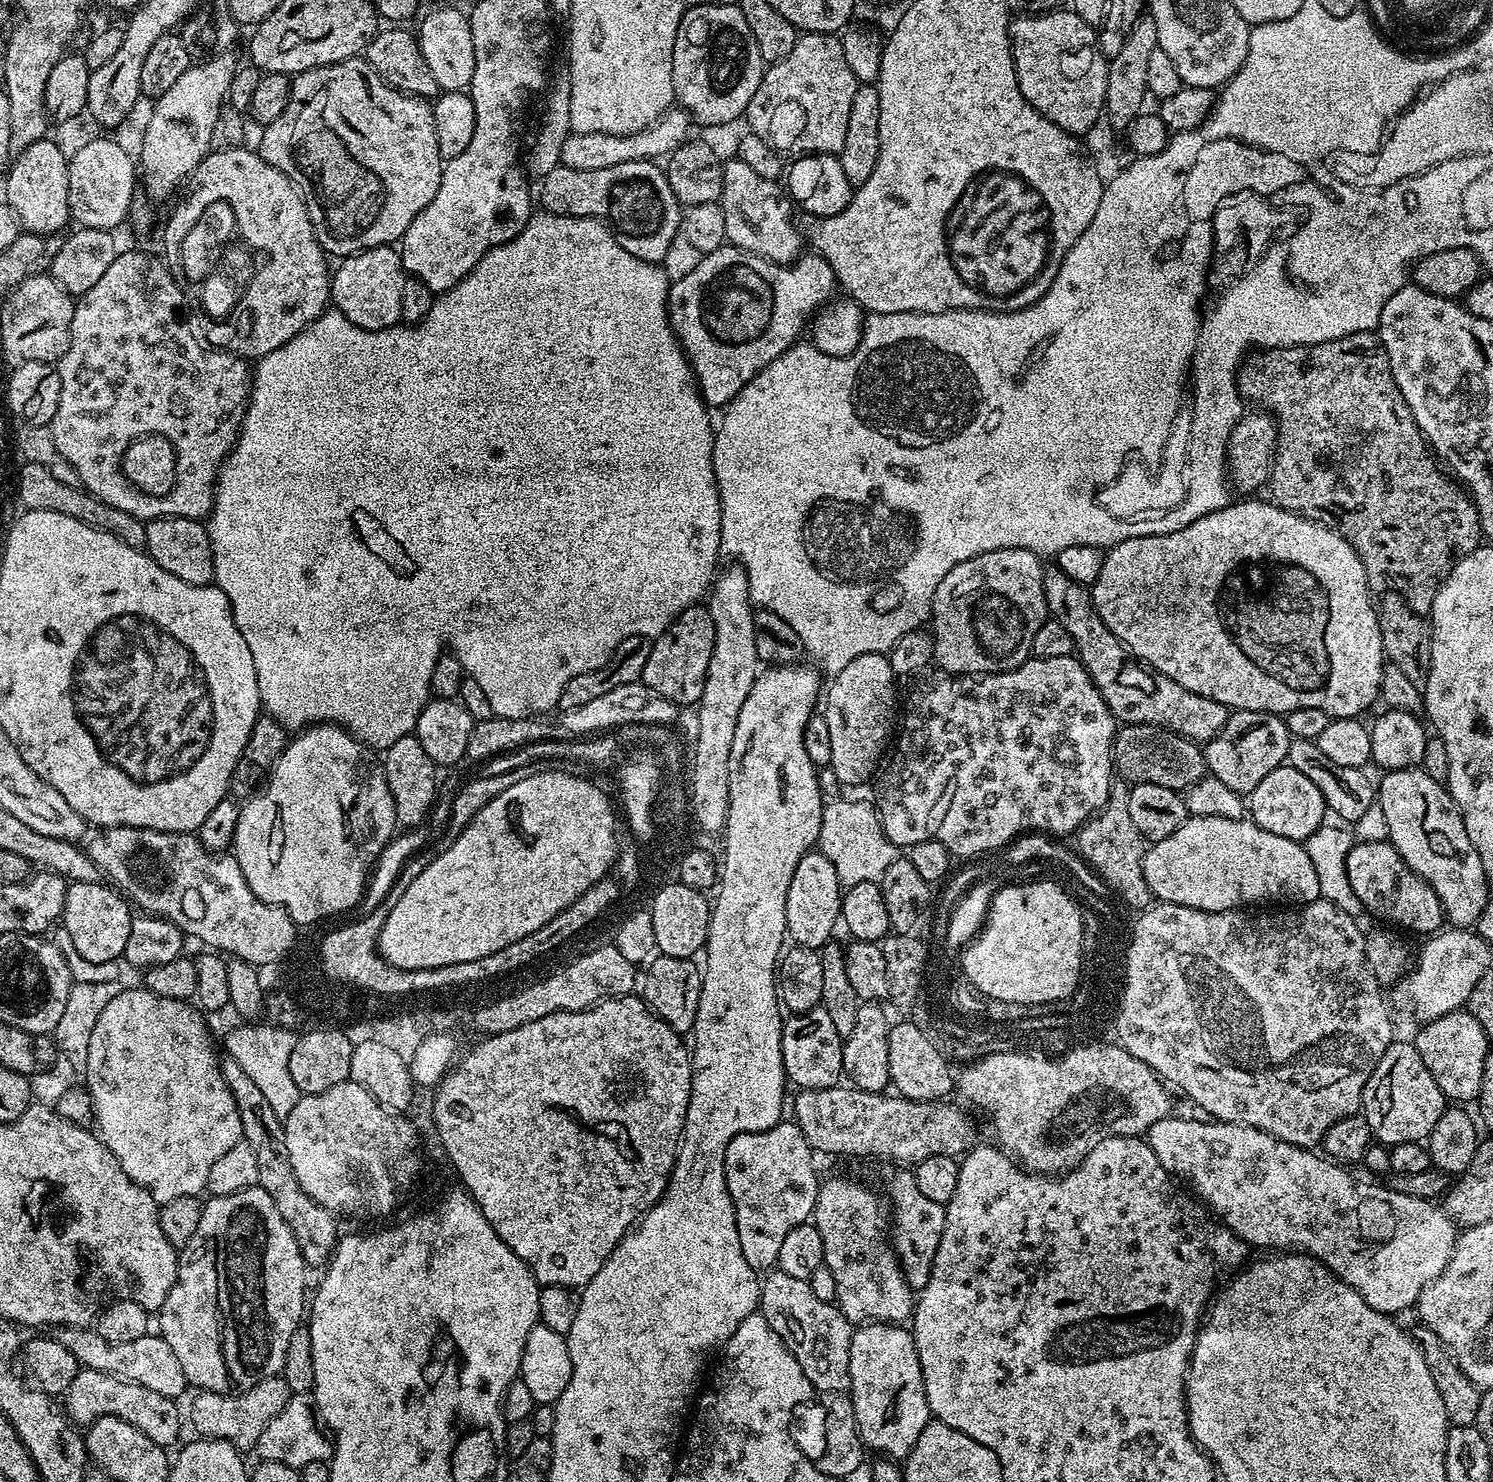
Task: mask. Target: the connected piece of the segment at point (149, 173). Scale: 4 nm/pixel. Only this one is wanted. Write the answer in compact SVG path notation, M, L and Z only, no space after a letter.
M221 54L205 59L203 62L193 63L174 81L174 86L166 90L166 94L155 97L152 113L148 116L148 125L144 128L144 137L140 140L140 156L138 154L138 168L142 173L142 184L148 187L150 195L156 198L164 198L176 187L183 185L191 177L192 173L211 149L211 135L214 122L226 107L228 91L232 76L236 73L237 61L231 60L231 55Z

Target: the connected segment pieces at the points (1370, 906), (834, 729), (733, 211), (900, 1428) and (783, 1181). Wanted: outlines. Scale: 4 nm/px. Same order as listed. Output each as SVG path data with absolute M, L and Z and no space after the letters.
M1388 840L1353 843L1346 858L1346 874L1365 913L1373 912L1400 930L1409 928L1412 932L1423 934L1441 931L1445 918L1438 894L1434 894L1432 887L1418 874L1414 874L1410 866L1406 866L1402 854L1398 854L1398 850Z
M875 652L854 658L854 662L846 666L846 670L831 677L830 683L832 685L829 688L827 685L826 695L822 700L822 715L826 718L826 726L830 726L830 772L844 784L864 784L868 779L869 783L881 763L882 753L890 743L892 729L898 724L897 674L890 666L887 655Z
M725 159L723 166L722 194L718 203L725 214L725 241L731 247L776 264L791 264L801 255L802 233L794 216L792 220L794 205L787 191L777 181L762 178L762 174L750 170L741 160Z
M869 1322L859 1325L850 1342L850 1382L854 1418L858 1418L865 1449L872 1451L873 1448L881 1457L897 1462L907 1460L910 1450L914 1450L914 1442L918 1442L918 1434L922 1434L930 1422L922 1366L918 1362L918 1350L911 1331L898 1324Z
M781 1122L770 1130L738 1134L726 1146L726 1186L730 1190L730 1198L734 1206L734 1214L738 1222L738 1242L742 1242L742 1255L746 1262L757 1270L776 1268L778 1250L785 1240L786 1234L794 1230L794 1226L805 1223L816 1208L816 1195L821 1181L816 1180L816 1164L812 1147L806 1142L802 1130L795 1122Z

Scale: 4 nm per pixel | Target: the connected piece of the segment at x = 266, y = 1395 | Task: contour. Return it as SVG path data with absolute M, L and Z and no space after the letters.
M280 1374L253 1383L238 1392L237 1396L232 1396L222 1392L197 1391L197 1396L192 1400L192 1424L200 1431L197 1433L201 1437L225 1440L237 1450L252 1450L258 1438L262 1438L262 1430L266 1430L266 1426L277 1414L282 1414L282 1406L286 1406L293 1393Z

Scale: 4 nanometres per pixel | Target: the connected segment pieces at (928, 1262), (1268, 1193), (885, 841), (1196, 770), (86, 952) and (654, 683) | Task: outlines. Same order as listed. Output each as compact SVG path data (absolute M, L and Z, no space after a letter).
M896 1170L888 1182L888 1202L893 1224L890 1228L890 1243L899 1258L900 1267L907 1278L907 1284L914 1292L919 1292L929 1281L934 1254L945 1229L945 1205L924 1197L918 1184L908 1170Z
M1179 1114L1162 1118L1158 1122L1154 1122L1154 1126L1150 1126L1150 1130L1146 1134L1148 1145L1154 1150L1154 1154L1158 1154L1158 1162L1162 1162L1162 1166L1167 1172L1171 1172L1173 1177L1179 1178L1181 1181L1184 1179L1189 1184L1187 1187L1215 1213L1220 1223L1225 1224L1238 1239L1244 1241L1245 1244L1253 1249L1291 1250L1296 1254L1312 1256L1315 1260L1320 1260L1324 1263L1332 1271L1333 1276L1338 1277L1342 1282L1346 1282L1354 1290L1358 1290L1358 1294L1362 1294L1362 1298L1367 1304L1374 1306L1374 1310L1389 1314L1404 1312L1407 1308L1409 1311L1422 1294L1422 1290L1426 1290L1426 1286L1434 1283L1438 1278L1438 1274L1442 1274L1442 1270L1446 1270L1446 1266L1452 1257L1452 1252L1456 1249L1458 1228L1457 1225L1453 1224L1439 1203L1423 1200L1422 1198L1414 1198L1410 1194L1398 1194L1380 1182L1367 1184L1364 1180L1355 1180L1348 1173L1351 1171L1347 1167L1341 1166L1325 1158L1323 1155L1317 1154L1315 1151L1299 1148L1290 1142L1274 1138L1254 1126L1223 1124L1221 1120L1211 1118L1200 1119L1204 1120L1187 1120L1186 1117L1179 1116Z
M836 800L833 804L832 801L825 803L818 851L830 858L830 862L834 862L834 870L838 870L838 878L844 888L854 886L858 882L879 882L882 874L886 874L886 866L890 866L890 862L898 858L898 849L890 842L890 838L886 838L875 807L864 800Z
M1126 724L1116 729L1116 736L1112 740L1112 763L1115 771L1120 772L1129 785L1153 784L1154 786L1166 786L1173 788L1175 792L1183 793L1194 782L1198 782L1208 772L1204 761L1203 747L1195 740L1188 740L1179 736L1176 732L1170 732L1166 728L1157 728L1155 724Z
M69 883L66 902L64 903L62 927L70 934L74 946L78 949L78 954L82 954L82 958L87 958L90 962L120 960L126 950L126 938L130 934L130 926L134 915L133 909L130 910L128 907L130 907L129 901L115 887L109 886L107 883Z
M693 606L652 640L650 658L646 658L642 683L677 706L695 705L702 698L706 670L714 650L714 622L707 607Z

